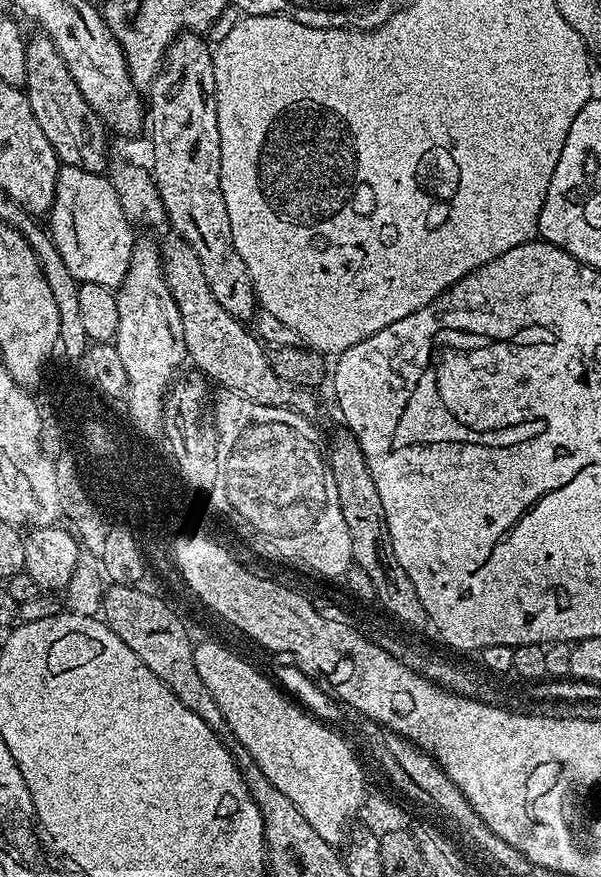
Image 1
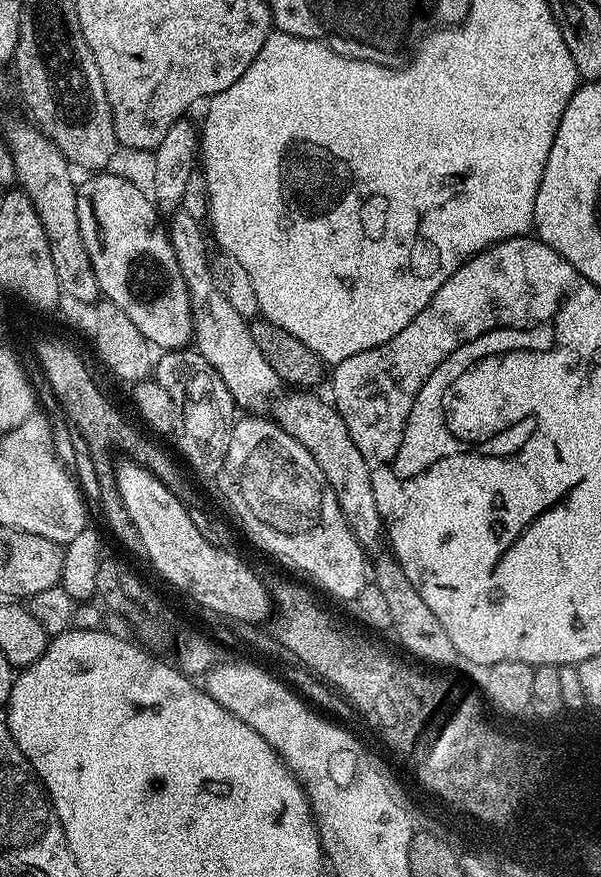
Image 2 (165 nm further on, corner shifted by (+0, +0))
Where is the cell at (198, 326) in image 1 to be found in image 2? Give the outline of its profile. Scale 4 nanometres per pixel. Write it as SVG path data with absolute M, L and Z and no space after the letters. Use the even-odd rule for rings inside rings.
M292 390L289 396L280 396L273 406L271 415L284 429L294 436L318 462L318 466L326 474L326 482L334 490L334 498L338 498L338 506L361 548L371 550L382 544L382 521L378 502L374 502L374 486L370 486L370 470L362 458L362 450L354 446L354 438L350 438L350 430L346 430L346 422L335 404L327 399L319 400L308 390Z

